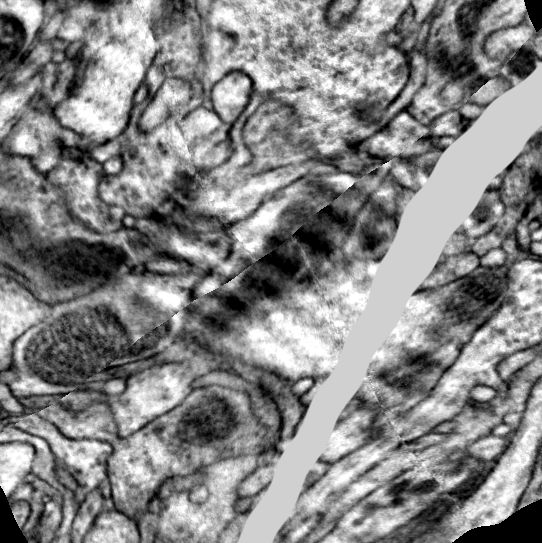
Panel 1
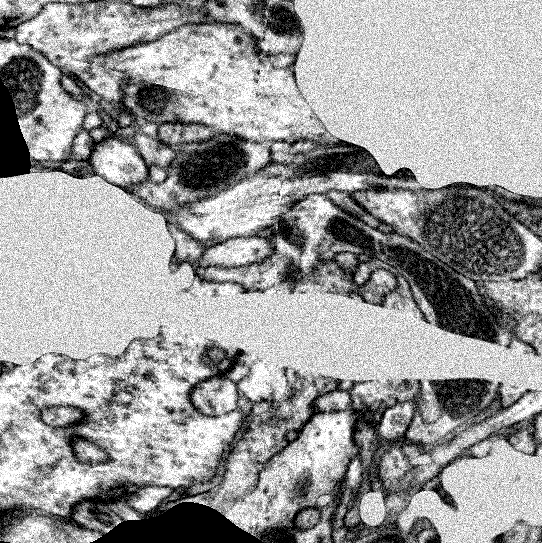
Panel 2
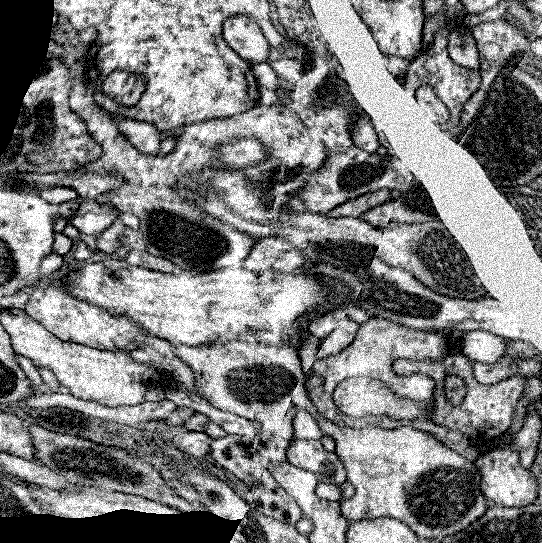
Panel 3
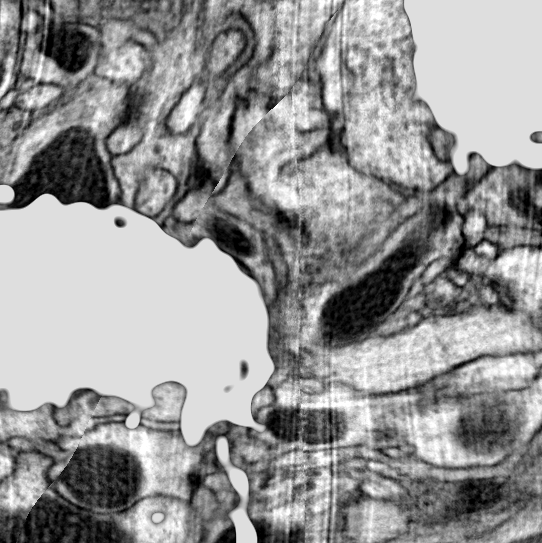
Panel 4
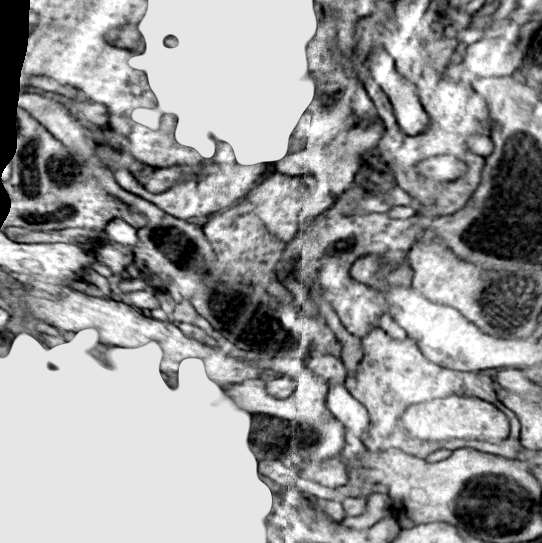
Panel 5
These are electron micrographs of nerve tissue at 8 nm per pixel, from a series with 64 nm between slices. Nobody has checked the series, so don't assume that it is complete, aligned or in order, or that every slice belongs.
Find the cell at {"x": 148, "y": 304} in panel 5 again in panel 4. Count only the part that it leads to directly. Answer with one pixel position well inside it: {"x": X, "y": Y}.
{"x": 441, "y": 294}

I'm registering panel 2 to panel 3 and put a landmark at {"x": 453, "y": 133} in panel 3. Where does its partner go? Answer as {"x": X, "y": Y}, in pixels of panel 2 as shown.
{"x": 403, "y": 266}

